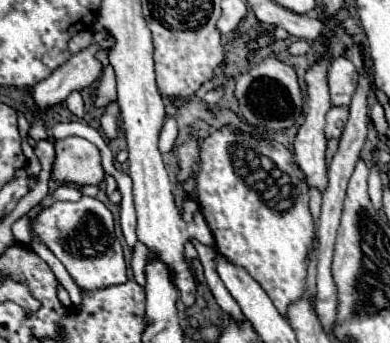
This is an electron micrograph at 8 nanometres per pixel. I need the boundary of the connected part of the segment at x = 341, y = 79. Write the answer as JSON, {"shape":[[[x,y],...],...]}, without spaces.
{"shape":[[[336,57],[328,69],[328,87],[334,105],[348,105],[358,87],[358,71],[348,57]]]}

